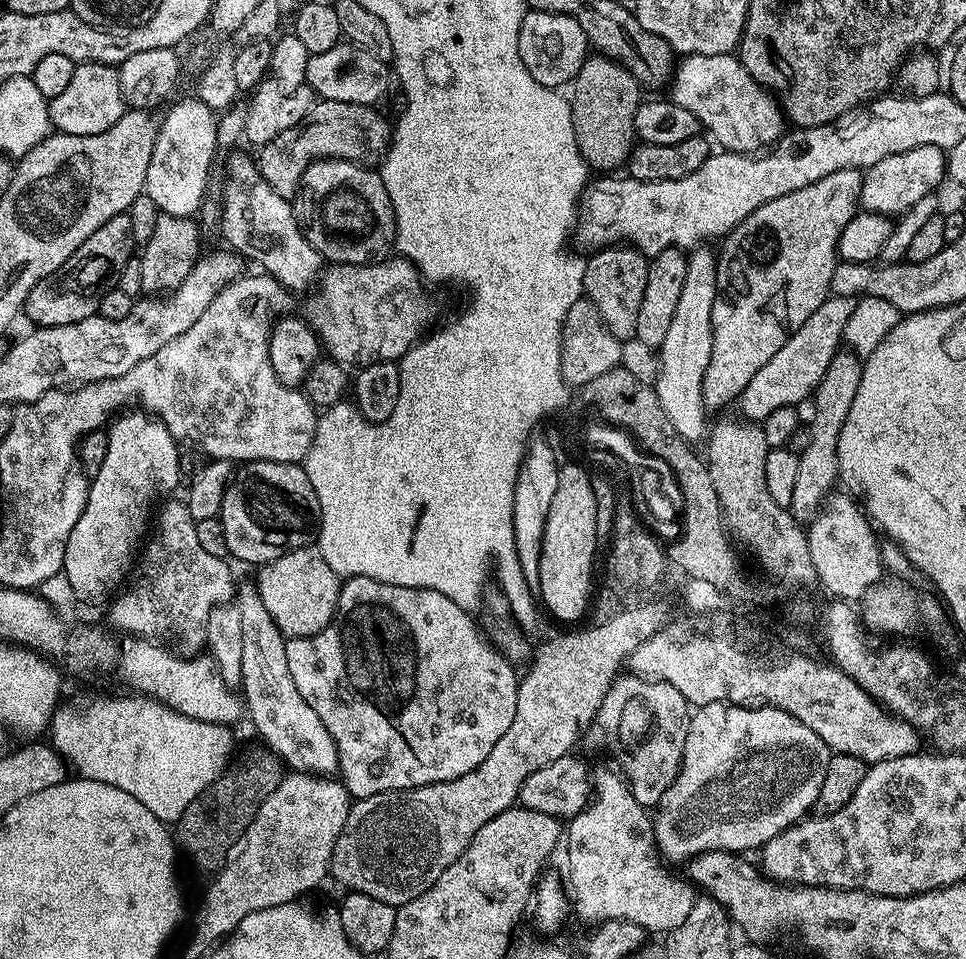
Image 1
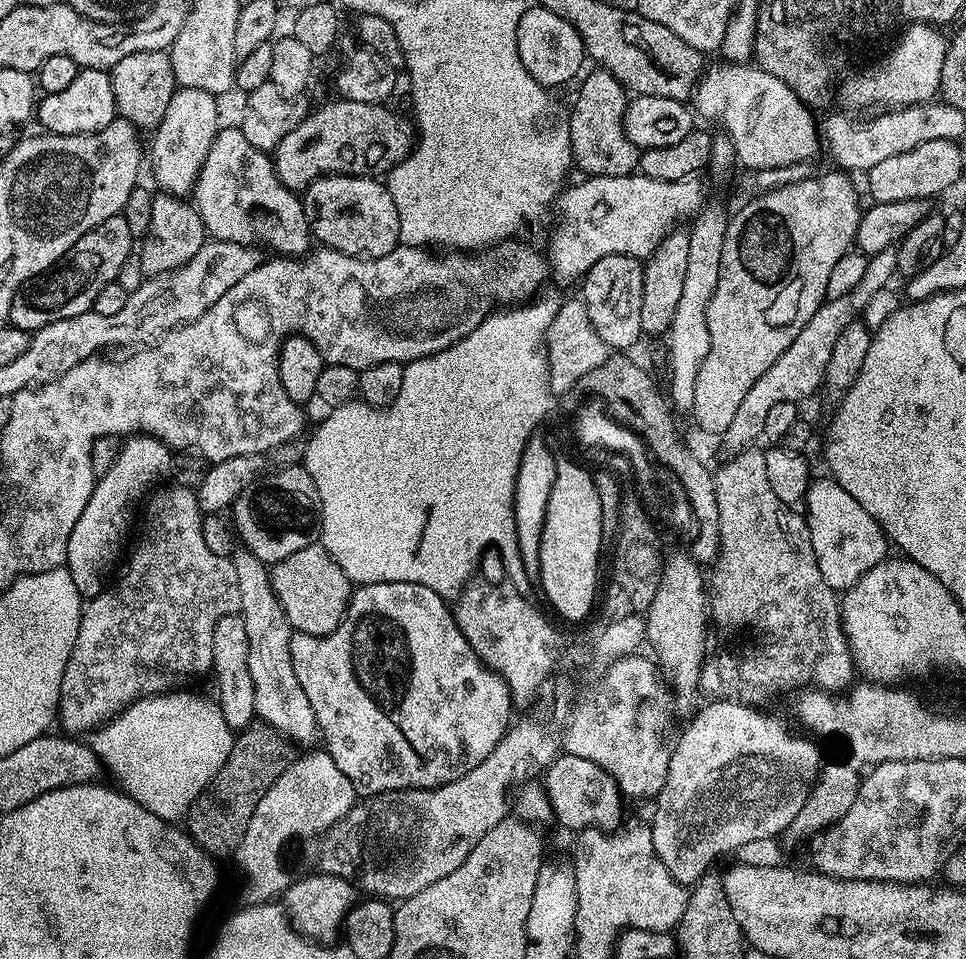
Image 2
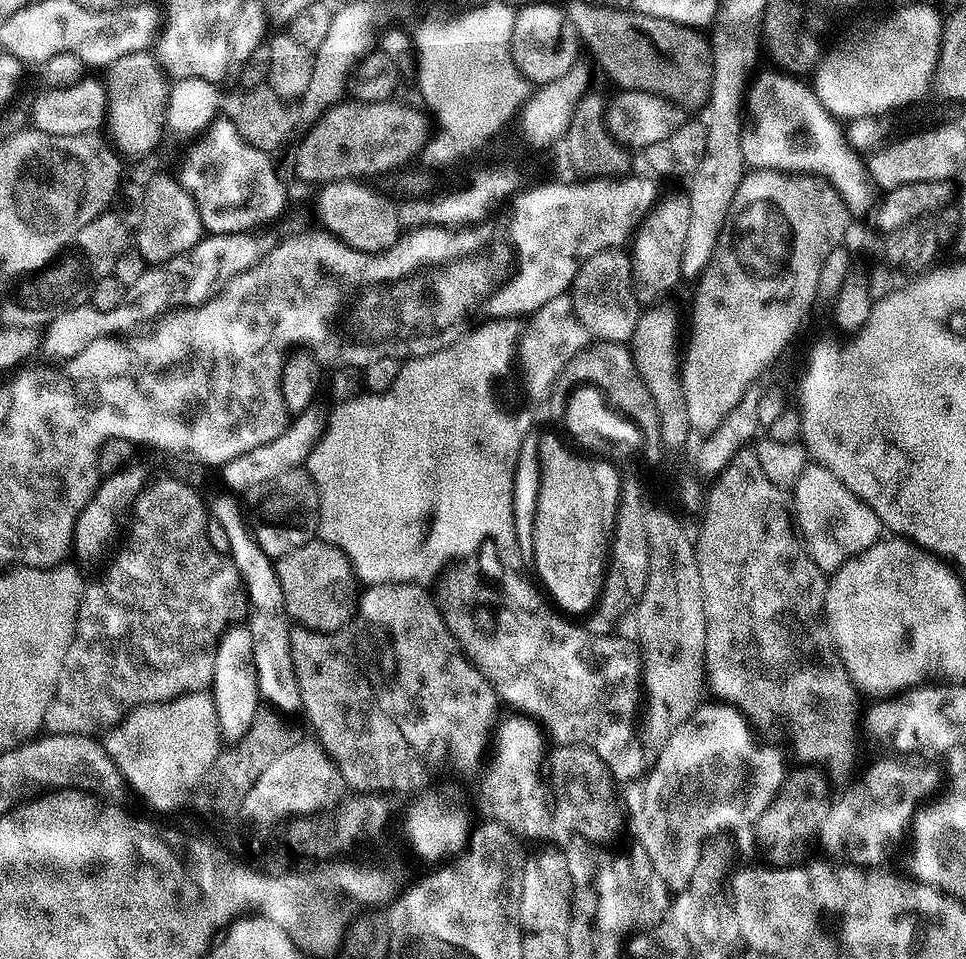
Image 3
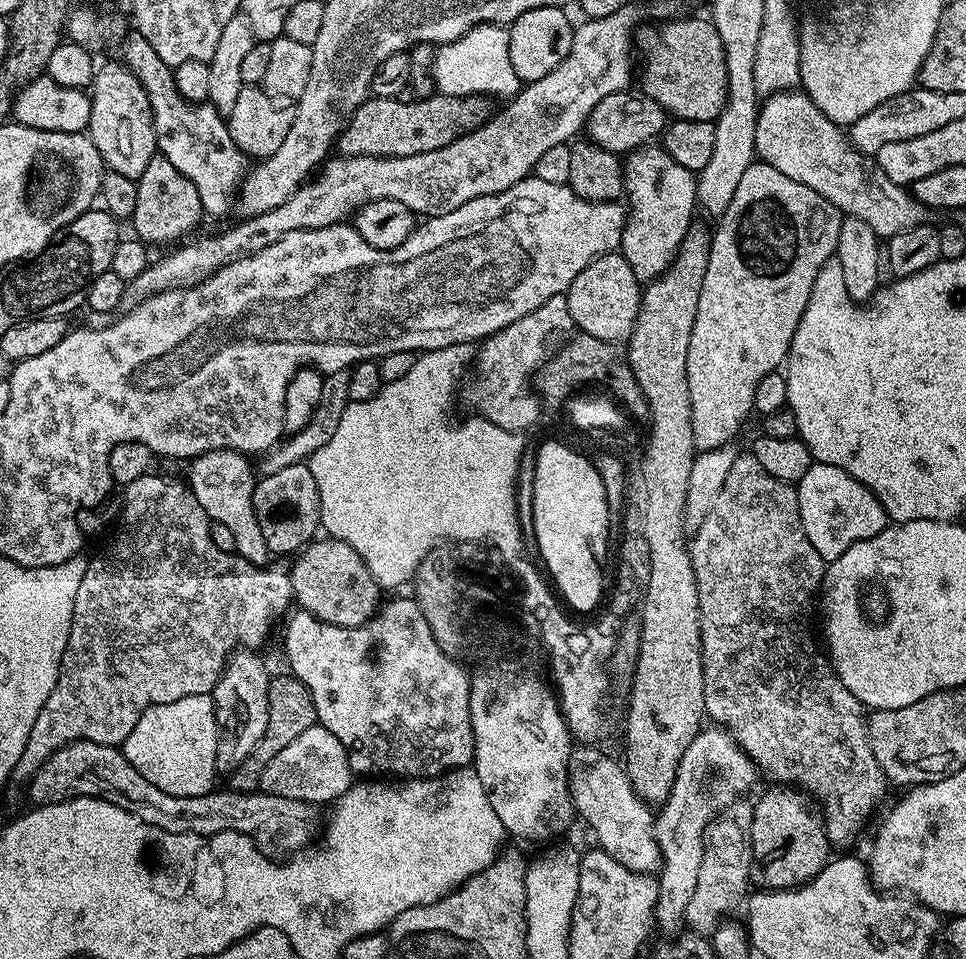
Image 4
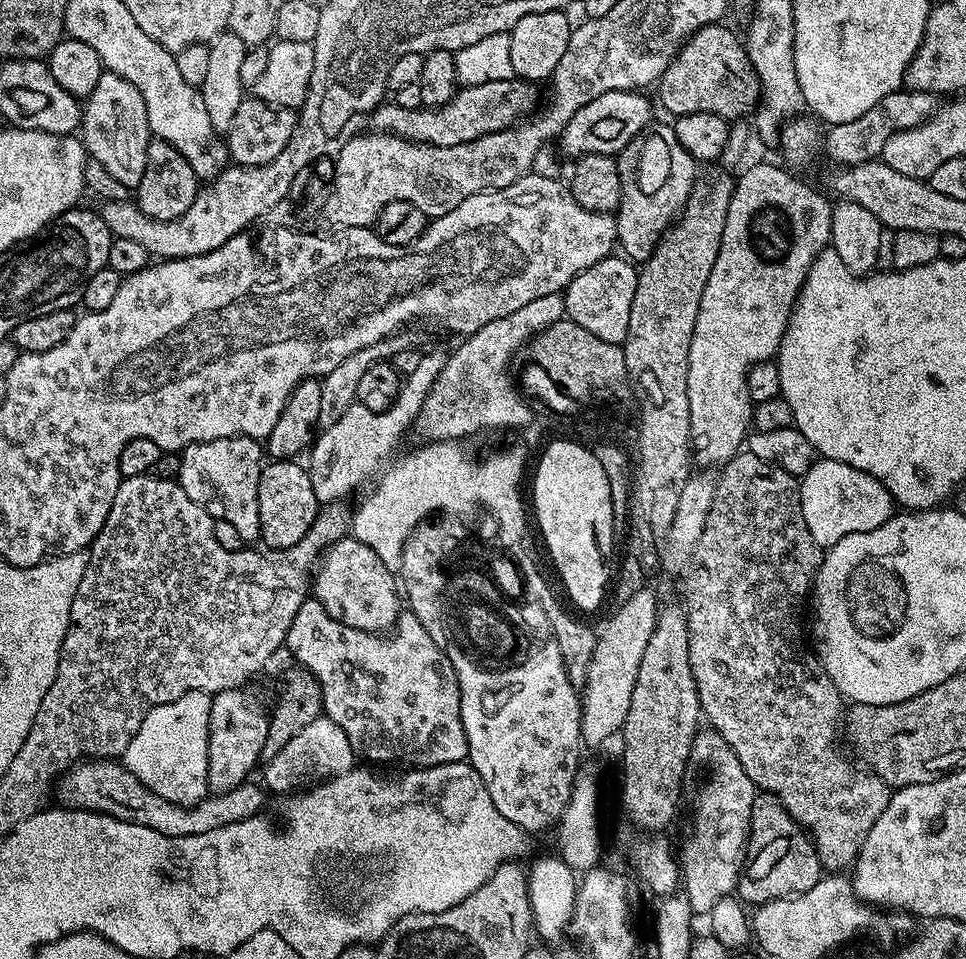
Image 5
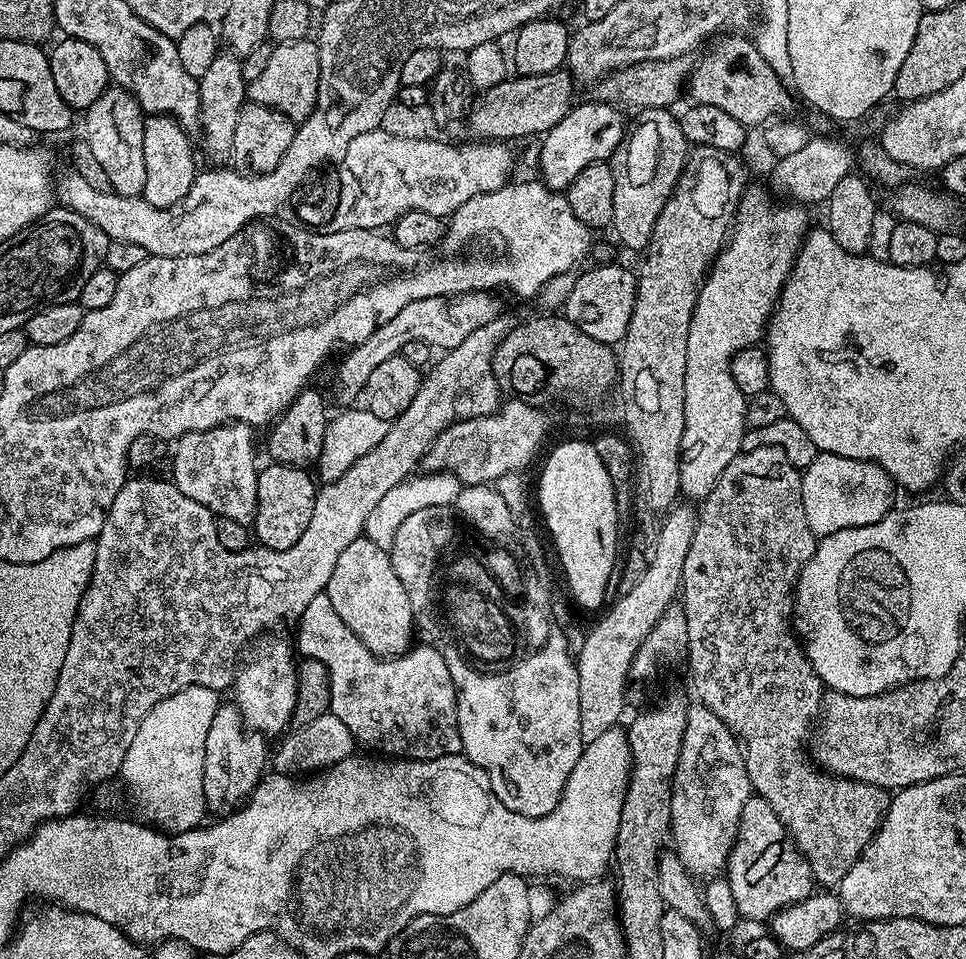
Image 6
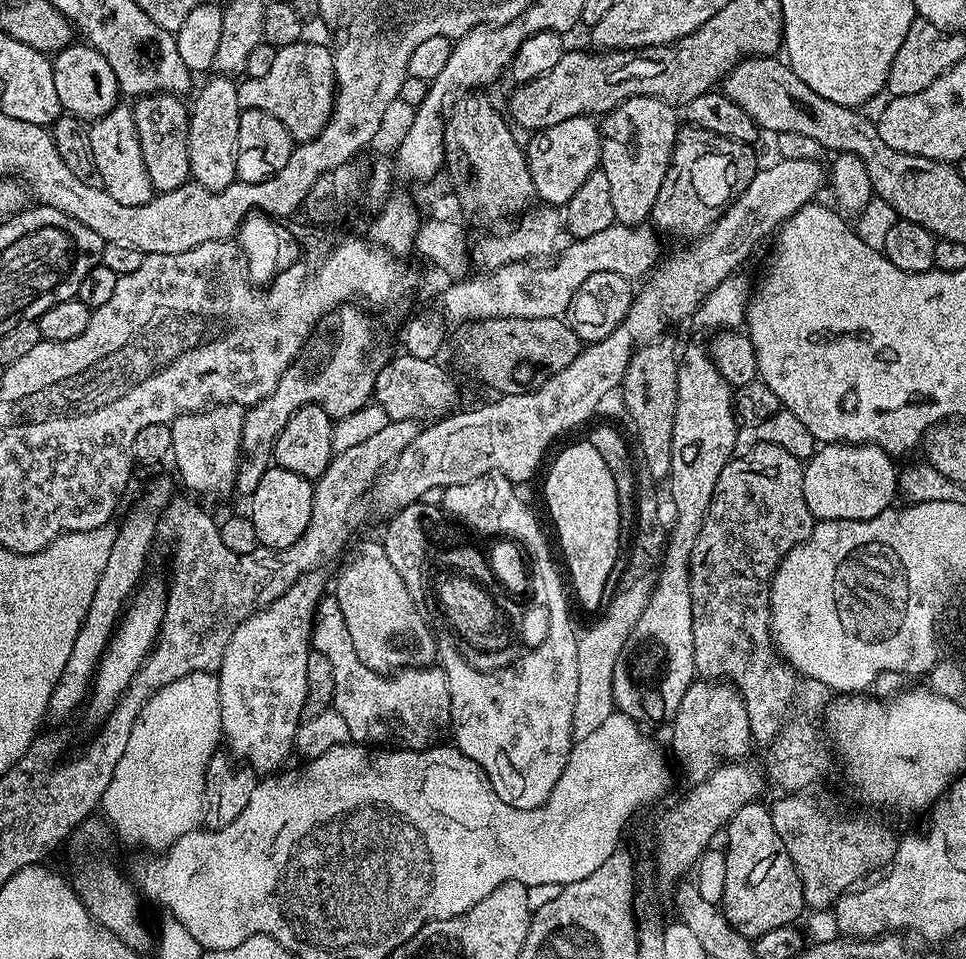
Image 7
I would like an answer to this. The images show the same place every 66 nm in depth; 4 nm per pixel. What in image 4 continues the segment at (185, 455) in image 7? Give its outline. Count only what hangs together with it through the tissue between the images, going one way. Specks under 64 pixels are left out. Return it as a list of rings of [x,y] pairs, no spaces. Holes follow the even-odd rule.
[[[223,448],[213,452],[203,452],[191,461],[186,483],[191,488],[198,506],[206,510],[209,521],[221,523],[234,534],[236,554],[250,564],[267,565],[270,553],[262,535],[262,526],[258,526],[256,511],[252,505],[256,489],[257,473],[247,455],[232,448]]]

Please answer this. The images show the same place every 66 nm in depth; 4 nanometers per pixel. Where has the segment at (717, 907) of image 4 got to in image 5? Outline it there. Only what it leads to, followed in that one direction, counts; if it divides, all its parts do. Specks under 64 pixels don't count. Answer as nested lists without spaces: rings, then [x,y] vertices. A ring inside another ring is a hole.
[[[711,730],[697,731],[692,743],[693,765],[701,764],[708,771],[708,781],[692,804],[692,833],[684,844],[684,853],[678,856],[682,865],[682,892],[688,897],[693,913],[711,912],[714,902],[733,895],[740,882],[748,852],[750,814],[758,789],[742,770],[738,754],[722,738]]]

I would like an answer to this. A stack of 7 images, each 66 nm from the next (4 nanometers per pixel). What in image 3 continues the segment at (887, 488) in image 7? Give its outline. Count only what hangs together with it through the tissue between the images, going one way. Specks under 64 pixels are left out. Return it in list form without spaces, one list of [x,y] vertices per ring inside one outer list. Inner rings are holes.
[[[809,463],[808,468],[802,470],[802,478],[798,478],[790,492],[790,508],[805,548],[825,574],[835,572],[850,558],[862,554],[882,539],[878,514],[874,514],[862,498],[850,494],[850,490],[821,464]]]

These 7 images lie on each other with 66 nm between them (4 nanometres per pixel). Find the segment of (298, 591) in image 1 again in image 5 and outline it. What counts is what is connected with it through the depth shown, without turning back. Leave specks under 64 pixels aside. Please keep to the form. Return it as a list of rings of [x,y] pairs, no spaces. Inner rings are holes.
[[[351,534],[343,536],[338,542],[331,544],[323,553],[314,572],[314,598],[318,602],[322,602],[326,614],[330,614],[330,618],[334,618],[346,626],[354,626],[354,630],[363,632],[387,633],[395,625],[402,611],[402,592],[398,587],[398,580],[393,569],[384,564],[378,558],[378,554],[374,554],[374,550],[370,550],[370,546],[366,546],[366,542],[357,540]]]

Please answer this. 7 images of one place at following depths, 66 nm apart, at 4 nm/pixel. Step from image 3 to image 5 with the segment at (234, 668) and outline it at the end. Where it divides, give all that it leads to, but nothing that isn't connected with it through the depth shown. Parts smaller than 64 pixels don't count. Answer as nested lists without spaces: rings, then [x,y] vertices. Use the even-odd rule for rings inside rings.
[[[247,687],[227,688],[212,696],[208,727],[208,790],[209,793],[232,792],[261,763],[268,733],[269,713]]]

